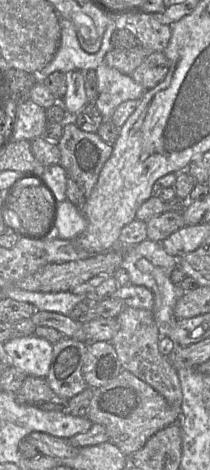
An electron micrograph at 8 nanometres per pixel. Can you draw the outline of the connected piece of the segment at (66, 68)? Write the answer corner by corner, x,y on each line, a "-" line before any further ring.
110,17
110,19
99,50
89,54
81,48
74,24
70,20
59,18
60,45
53,59
42,70
33,73
36,82
43,82
47,76
55,71
68,73
76,70
83,72
96,70
104,62
106,53
112,49
111,37
116,29
116,18

